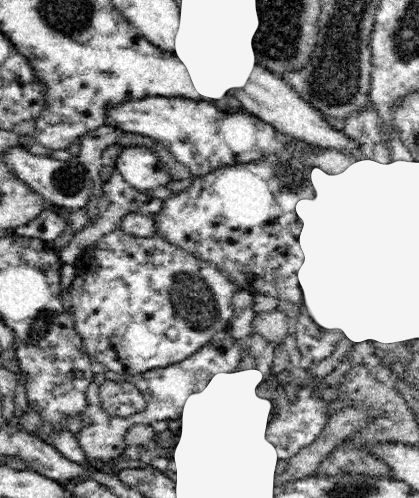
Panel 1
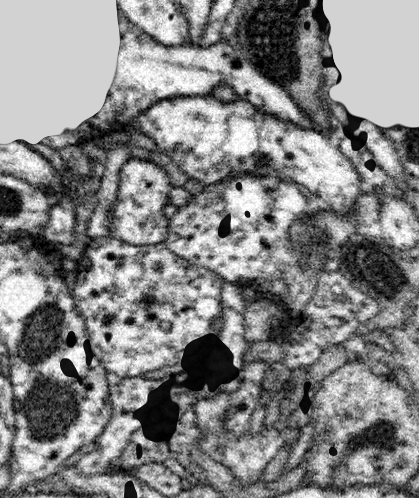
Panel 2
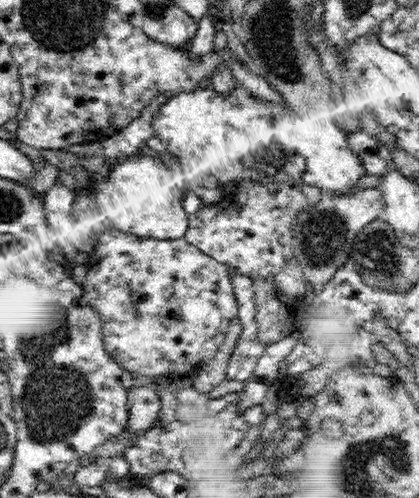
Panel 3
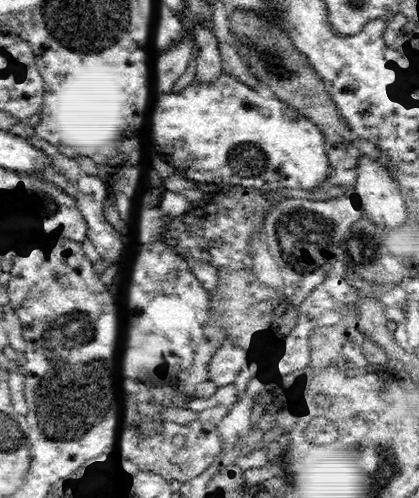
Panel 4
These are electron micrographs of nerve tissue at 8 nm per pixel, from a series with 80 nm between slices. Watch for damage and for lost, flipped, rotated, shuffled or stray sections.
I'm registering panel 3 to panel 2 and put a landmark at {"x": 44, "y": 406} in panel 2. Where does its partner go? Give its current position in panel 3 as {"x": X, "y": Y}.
{"x": 46, "y": 400}

